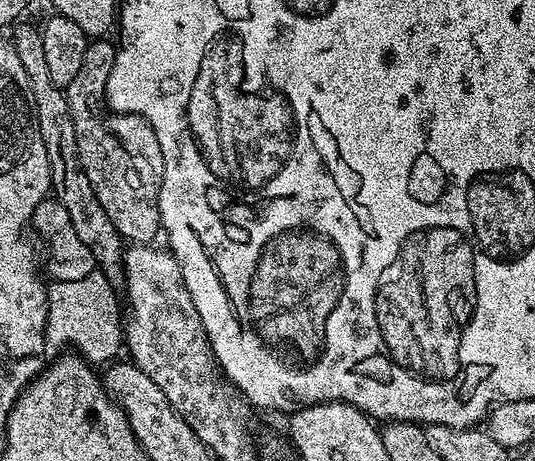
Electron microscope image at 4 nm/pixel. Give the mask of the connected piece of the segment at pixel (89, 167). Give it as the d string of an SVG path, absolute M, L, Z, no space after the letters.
M94 38L84 50L84 58L76 78L65 88L68 110L72 110L72 126L76 126L76 146L78 157L82 163L84 174L88 174L88 182L92 182L92 190L96 190L96 198L100 198L100 206L104 206L104 214L116 226L123 241L131 245L150 244L162 232L162 219L158 209L158 195L164 174L164 154L160 154L160 142L152 130L152 126L143 116L135 116L133 112L111 114L106 103L106 87L112 74L112 62L116 51L109 39Z

